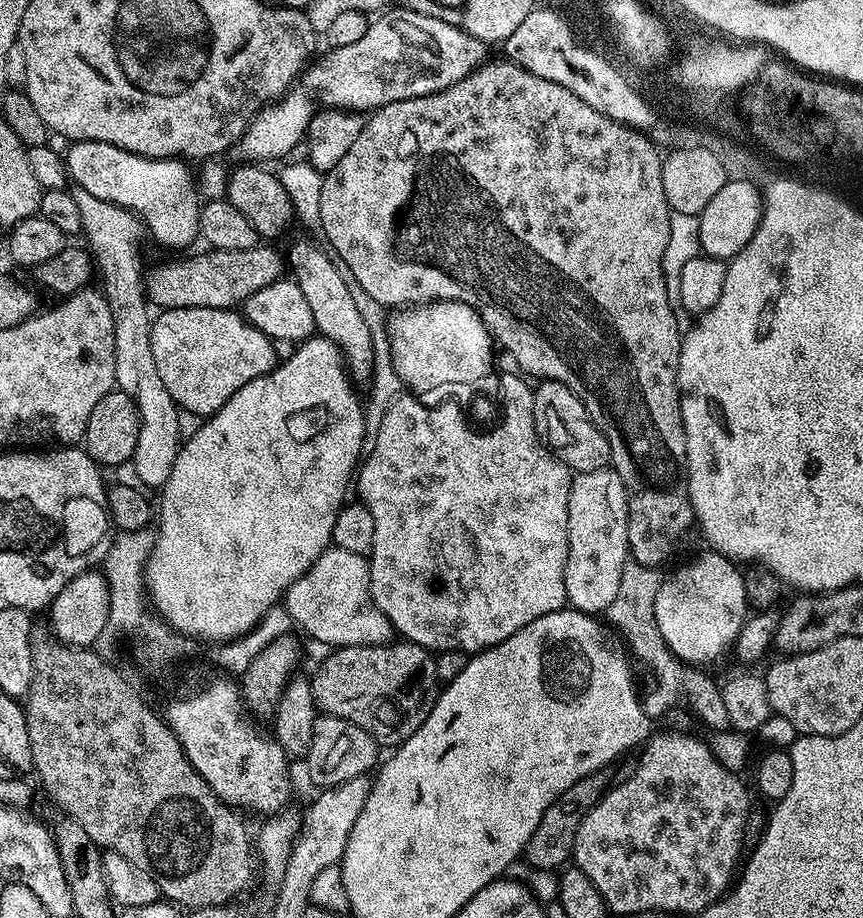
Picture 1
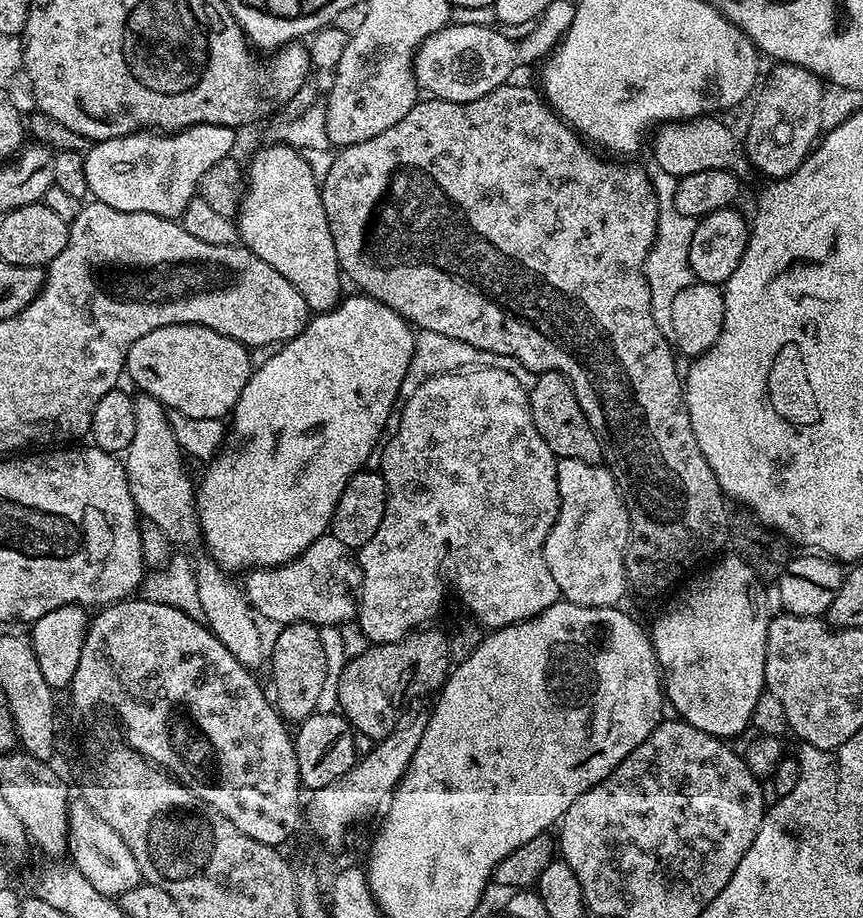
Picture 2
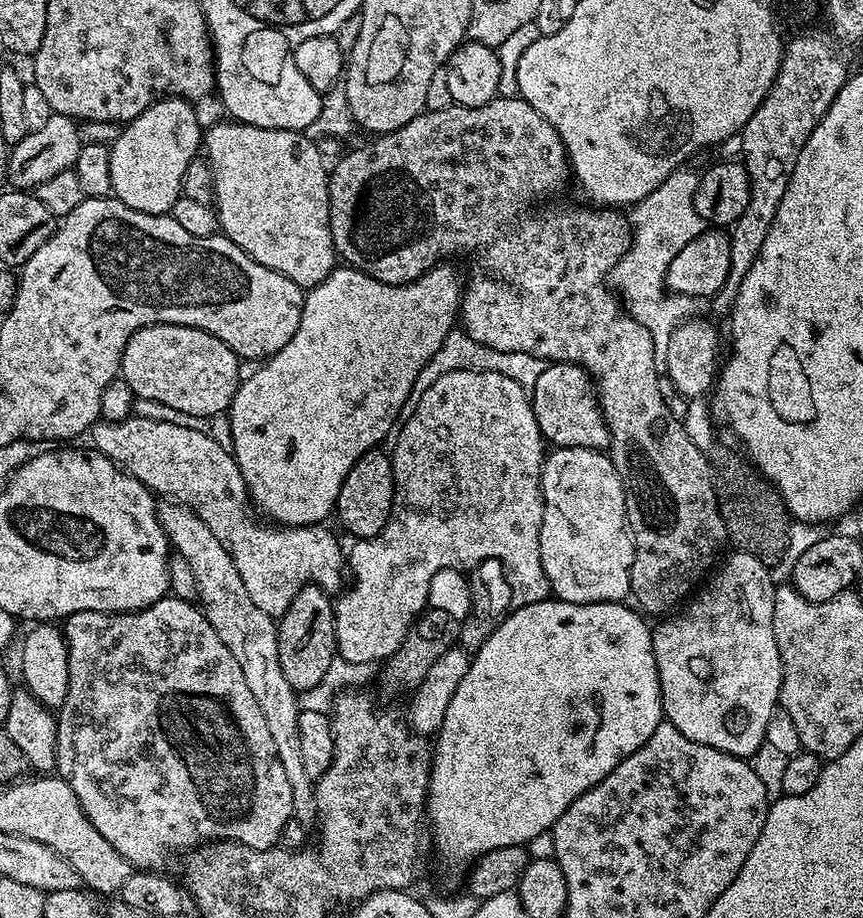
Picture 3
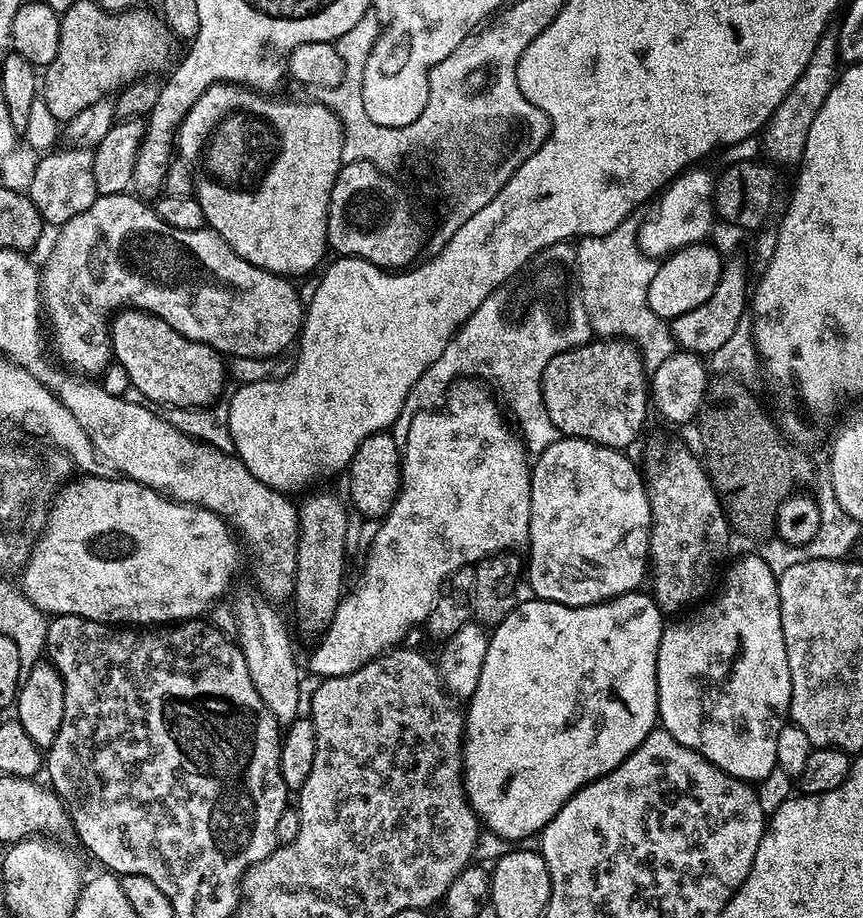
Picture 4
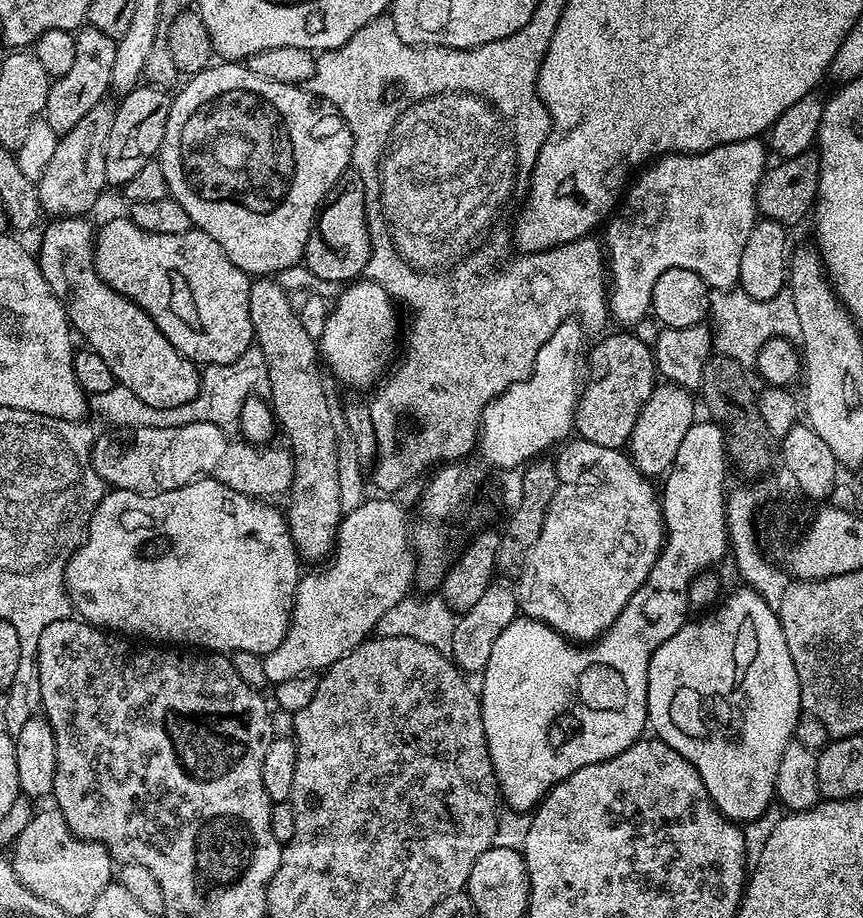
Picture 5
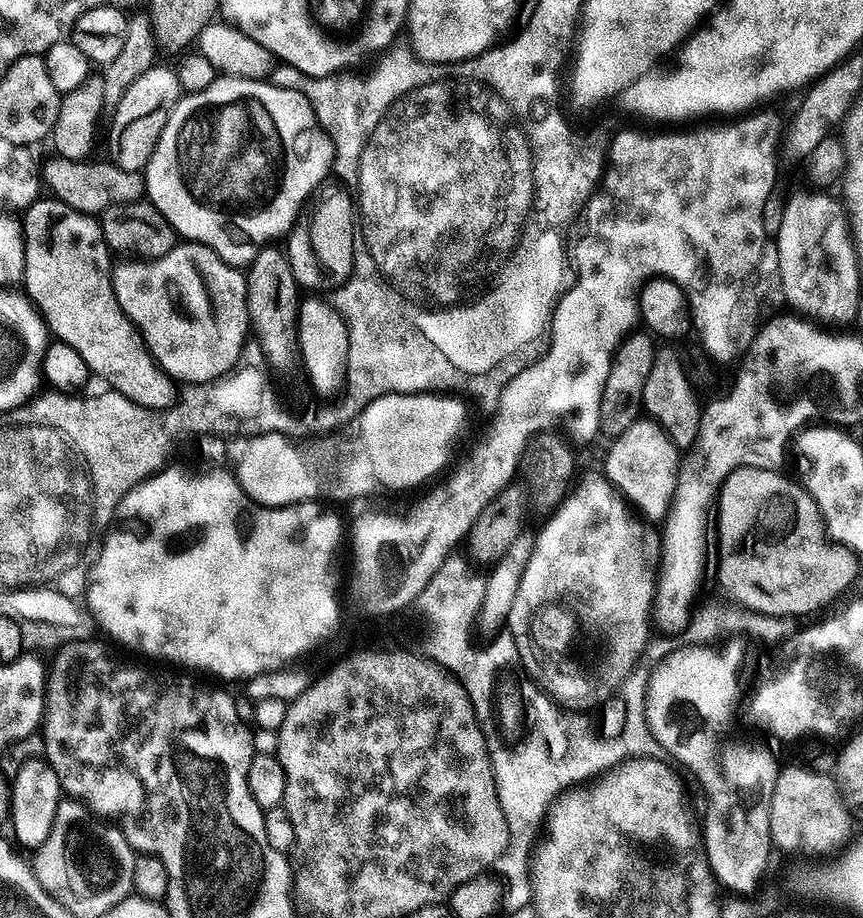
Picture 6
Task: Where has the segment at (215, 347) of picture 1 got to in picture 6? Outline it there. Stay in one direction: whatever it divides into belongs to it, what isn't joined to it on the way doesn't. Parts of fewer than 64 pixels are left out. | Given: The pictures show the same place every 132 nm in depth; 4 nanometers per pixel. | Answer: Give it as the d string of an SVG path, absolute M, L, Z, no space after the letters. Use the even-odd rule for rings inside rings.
M38 198L29 208L23 209L22 212L22 227L24 230L24 279L22 281L23 291L26 293L29 300L35 304L40 315L43 316L45 324L47 324L51 335L55 337L59 343L69 344L74 346L74 350L78 350L78 354L82 354L82 362L86 362L89 373L93 377L101 376L105 380L107 387L111 391L120 393L125 396L127 400L133 400L138 406L143 408L155 408L163 410L171 408L178 399L178 384L172 377L168 376L161 370L159 364L152 357L152 352L146 346L143 336L140 335L140 329L134 326L134 322L122 310L122 306L118 302L118 298L112 289L112 270L114 267L113 257L110 255L108 244L104 241L104 235L100 229L100 221L95 215L87 212L79 212L70 206L66 206L66 202L57 200L55 198Z

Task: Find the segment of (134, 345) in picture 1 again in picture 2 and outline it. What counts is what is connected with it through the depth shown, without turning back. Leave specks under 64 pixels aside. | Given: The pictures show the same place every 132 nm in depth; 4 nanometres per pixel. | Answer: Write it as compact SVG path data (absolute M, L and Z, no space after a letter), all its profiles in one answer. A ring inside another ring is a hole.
M140 394L135 397L135 402L136 429L122 463L137 513L145 521L158 526L173 545L184 546L180 544L192 544L195 540L197 543L202 533L200 521L196 518L194 480L188 477L184 469L186 456L181 452L180 443L174 438L174 430L168 424L169 413L153 396Z

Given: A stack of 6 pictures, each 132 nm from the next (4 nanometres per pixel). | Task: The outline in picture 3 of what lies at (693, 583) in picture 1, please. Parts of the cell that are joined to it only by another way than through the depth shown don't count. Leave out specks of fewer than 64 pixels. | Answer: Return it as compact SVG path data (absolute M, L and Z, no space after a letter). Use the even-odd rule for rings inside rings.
M736 550L731 554L733 556L724 565L721 563L715 569L715 572L717 571L716 577L712 581L710 581L711 579L707 581L707 584L709 583L708 588L701 587L699 589L699 592L701 591L700 597L689 606L688 613L685 616L676 616L673 620L664 620L660 625L655 625L652 634L652 649L656 655L656 665L660 675L660 698L664 701L664 716L667 723L674 725L679 732L686 734L686 738L690 738L694 742L714 746L714 750L729 752L731 756L752 758L752 755L759 748L763 749L765 747L766 722L770 722L770 714L778 707L780 687L782 686L782 658L778 654L778 642L774 642L774 630L772 629L776 588L774 583L772 584L772 580L774 581L773 573L765 561L759 560L749 552Z

